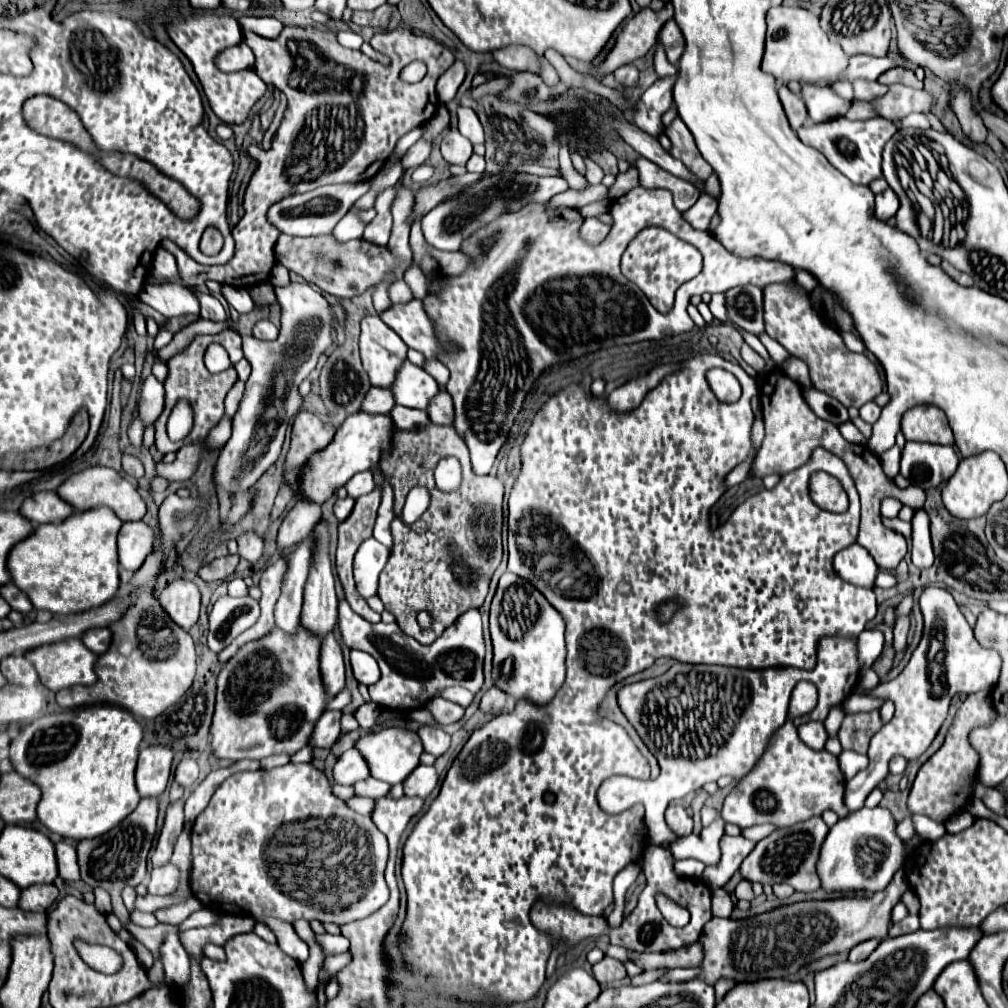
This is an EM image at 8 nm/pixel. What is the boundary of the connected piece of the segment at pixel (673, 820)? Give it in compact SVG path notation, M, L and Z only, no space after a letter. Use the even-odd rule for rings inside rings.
M672 804L666 810L666 824L674 834L692 834L692 818L680 804Z

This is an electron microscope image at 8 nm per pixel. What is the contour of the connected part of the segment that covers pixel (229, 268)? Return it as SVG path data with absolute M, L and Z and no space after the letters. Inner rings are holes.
M286 26L274 40L246 32L244 42L256 56L256 74L266 84L274 84L286 94L288 108L274 134L272 148L252 152L258 166L244 194L246 214L232 230L236 240L232 260L222 266L204 266L171 240L164 239L160 243L176 256L180 274L188 286L202 286L206 280L216 280L220 284L252 288L266 282L276 262L274 244L280 234L266 220L268 208L290 194L308 192L324 184L364 182L374 178L388 154L396 148L396 142L434 116L438 108L436 80L456 60L450 48L428 36L416 36L406 28L382 32L372 38L372 48L388 56L388 66L362 52L342 48L332 32ZM412 60L422 60L428 66L428 74L418 84L408 84L400 78L400 70Z

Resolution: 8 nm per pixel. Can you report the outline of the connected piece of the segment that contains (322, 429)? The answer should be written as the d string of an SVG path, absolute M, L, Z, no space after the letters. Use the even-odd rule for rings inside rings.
M298 412L292 424L292 444L286 460L286 468L304 464L314 452L326 448L334 438L332 426L324 426L322 420L312 412Z

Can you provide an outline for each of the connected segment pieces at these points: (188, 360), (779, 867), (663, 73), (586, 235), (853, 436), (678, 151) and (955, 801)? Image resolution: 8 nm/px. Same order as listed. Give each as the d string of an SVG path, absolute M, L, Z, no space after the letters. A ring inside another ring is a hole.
M224 330L220 334L214 334L214 336L194 336L194 340L182 350L178 352L176 356L172 356L166 364L168 364L168 378L164 382L166 386L166 406L164 406L164 412L160 414L160 418L156 420L156 448L162 452L162 454L168 454L168 452L178 452L182 446L188 446L188 444L202 444L206 440L206 436L210 434L210 430L220 422L220 418L224 416L224 398L228 394L228 390L236 384L238 376L236 376L236 370L234 370L234 364L242 358L242 340L240 340L240 334L234 332L234 330ZM212 342L218 342L226 348L226 352L230 354L230 362L232 366L220 374L210 374L204 366L204 352L206 348L212 344ZM178 398L186 398L190 400L192 408L194 408L194 428L192 432L182 440L182 442L170 442L170 438L166 436L166 420L170 416L170 410L174 408L176 400Z
M814 816L810 820L798 822L792 828L778 828L774 834L766 836L760 840L754 850L744 858L740 872L746 880L750 882L760 882L760 884L774 884L774 882L786 882L794 890L800 892L814 892L820 888L820 878L816 872L820 848L826 840L828 826L820 816Z
M658 42L658 46L656 46L654 70L656 70L656 74L658 74L660 78L670 78L670 76L676 76L676 74L678 74L678 68L672 66L672 64L666 60L666 54L664 54L662 46L660 46L660 42Z
M586 218L584 222L582 222L582 226L580 226L580 230L578 230L578 234L582 236L582 240L586 242L586 244L600 244L602 242L602 238L606 238L606 234L610 232L610 226L608 224L602 224L600 220L596 220L596 218Z
M850 420L844 422L844 424L840 424L840 432L842 432L844 438L850 440L850 442L856 442L856 444L864 444L864 442L866 442L866 438L860 434L860 430L858 430Z
M674 118L672 126L666 128L666 136L672 140L672 150L670 154L678 160L682 160L698 178L706 180L712 174L712 166L702 158L694 136L686 128L686 124L680 118Z
M976 692L964 700L948 730L944 746L918 770L908 798L908 808L912 814L926 814L938 822L944 822L948 816L960 812L968 804L966 800L970 800L972 776L978 770L978 754L974 754L972 746L968 744L968 734L974 726L984 726L986 722L990 722L990 718L994 718L990 696L982 696L982 692Z

